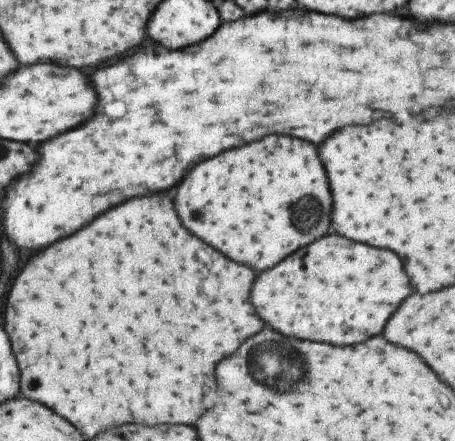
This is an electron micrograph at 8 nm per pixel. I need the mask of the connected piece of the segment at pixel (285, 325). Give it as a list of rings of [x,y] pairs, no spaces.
[[[324,236],[306,248],[300,248],[278,266],[262,272],[252,286],[252,304],[260,318],[284,336],[318,340],[330,344],[358,344],[372,336],[382,334],[386,320],[396,312],[398,304],[410,296],[404,266],[400,258],[390,250],[378,250],[368,244],[356,244],[342,236]]]

